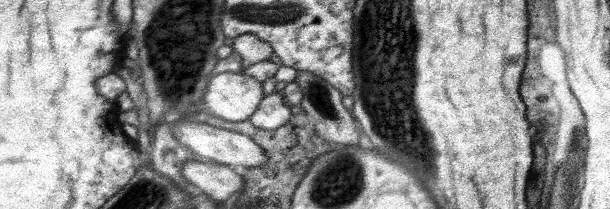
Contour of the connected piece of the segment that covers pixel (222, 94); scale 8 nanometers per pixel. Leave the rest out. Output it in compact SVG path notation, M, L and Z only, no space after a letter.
M227 71L209 78L200 106L213 117L240 122L255 113L264 96L263 85L257 79Z

